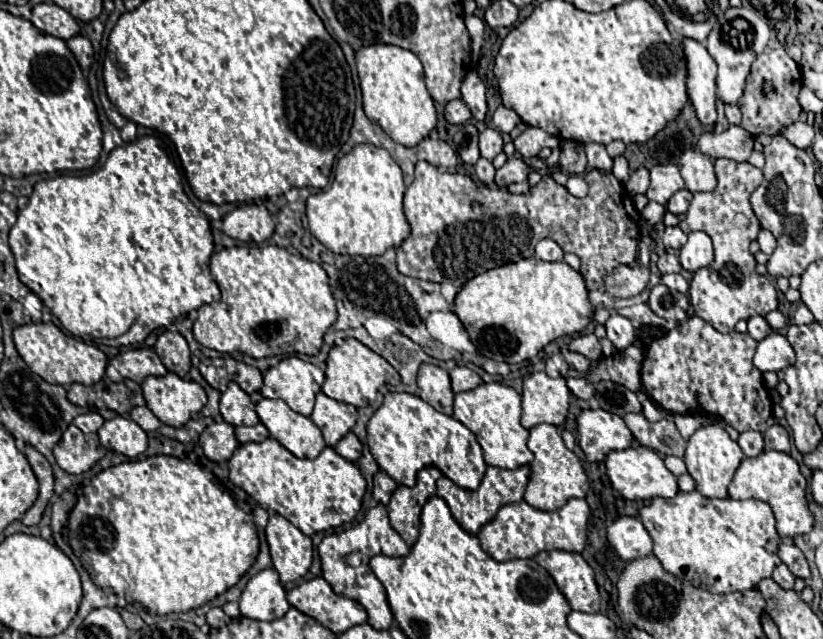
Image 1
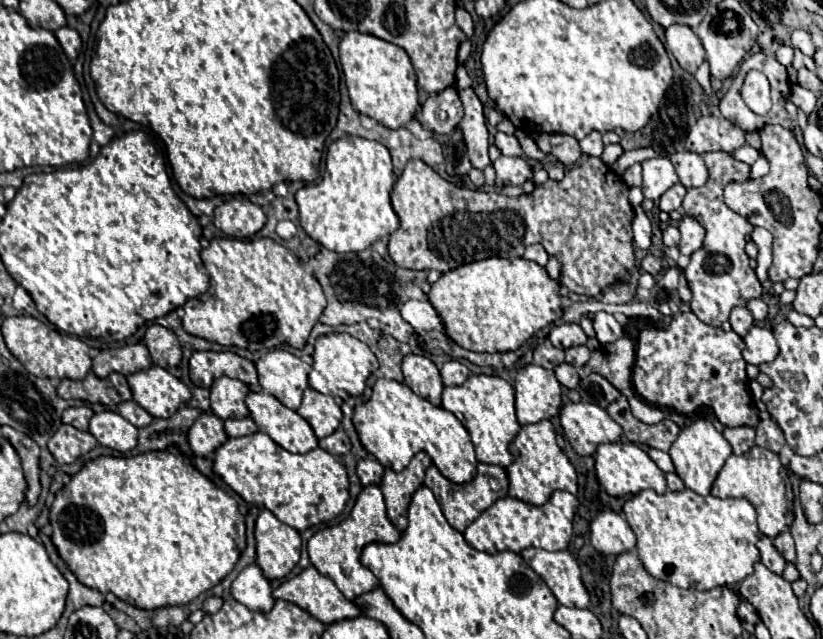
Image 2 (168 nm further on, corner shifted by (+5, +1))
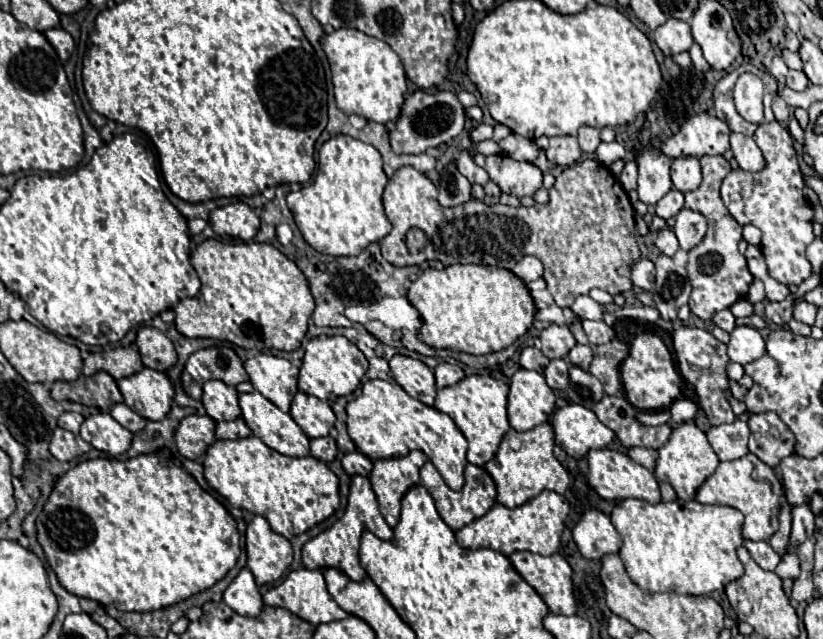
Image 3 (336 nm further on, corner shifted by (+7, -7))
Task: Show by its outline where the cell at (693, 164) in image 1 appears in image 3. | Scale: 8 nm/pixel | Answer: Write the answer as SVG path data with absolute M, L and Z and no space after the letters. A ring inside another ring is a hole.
M675 158L671 164L671 180L677 190L691 192L701 184L701 166L697 158Z

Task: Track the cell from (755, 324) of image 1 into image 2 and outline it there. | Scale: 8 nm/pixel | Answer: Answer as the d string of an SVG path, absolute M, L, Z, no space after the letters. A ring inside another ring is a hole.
M737 306L737 308L733 308L733 312L729 316L729 322L739 336L745 336L745 332L749 332L749 328L753 326L753 316L747 308Z

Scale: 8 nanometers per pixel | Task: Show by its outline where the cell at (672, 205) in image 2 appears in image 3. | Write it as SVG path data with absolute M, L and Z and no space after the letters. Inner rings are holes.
M671 188L657 204L655 204L655 214L663 220L677 216L679 210L683 208L683 194L677 188Z

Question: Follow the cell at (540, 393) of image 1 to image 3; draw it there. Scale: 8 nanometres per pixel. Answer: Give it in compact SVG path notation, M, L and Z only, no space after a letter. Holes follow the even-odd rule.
M519 368L509 384L509 424L517 432L527 432L549 422L555 410L555 394L547 388L543 374Z

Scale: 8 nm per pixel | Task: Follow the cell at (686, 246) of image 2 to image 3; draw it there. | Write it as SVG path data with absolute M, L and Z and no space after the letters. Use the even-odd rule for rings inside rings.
M685 208L675 216L675 220L677 222L675 222L673 232L679 240L679 246L681 246L681 250L689 252L703 240L705 232L707 232L707 222L699 212L691 212Z

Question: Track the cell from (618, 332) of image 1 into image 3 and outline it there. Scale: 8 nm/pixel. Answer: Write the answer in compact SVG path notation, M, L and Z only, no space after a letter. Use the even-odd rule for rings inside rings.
M583 320L583 330L585 330L591 346L601 346L611 340L611 332L603 320L597 320L597 322Z

